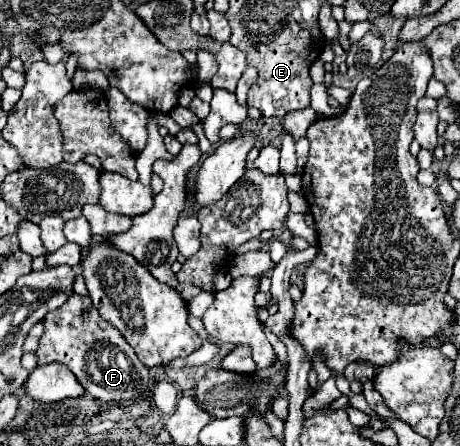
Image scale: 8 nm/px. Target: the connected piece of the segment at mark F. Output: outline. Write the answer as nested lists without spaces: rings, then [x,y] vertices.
[[[70,295],[68,301],[44,319],[44,335],[38,345],[38,365],[64,363],[80,385],[100,403],[128,403],[150,391],[150,369],[142,365],[124,335],[106,323],[90,297]]]

